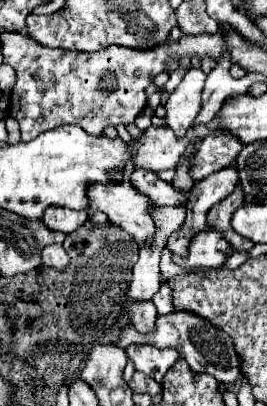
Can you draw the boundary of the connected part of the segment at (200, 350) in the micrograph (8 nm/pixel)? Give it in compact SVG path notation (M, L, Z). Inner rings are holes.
M171 311L167 315L157 315L155 333L147 333L147 335L135 331L135 327L131 327L131 325L123 327L121 333L119 333L119 339L115 341L115 345L119 345L119 347L125 349L125 347L129 347L133 343L135 345L149 343L149 345L155 345L159 349L165 349L165 347L179 349L181 357L189 363L189 367L193 371L197 371L197 373L209 373L209 375L213 375L223 385L229 385L235 379L239 379L239 357L235 353L231 337L225 331L209 325L205 319L201 319L195 313Z

